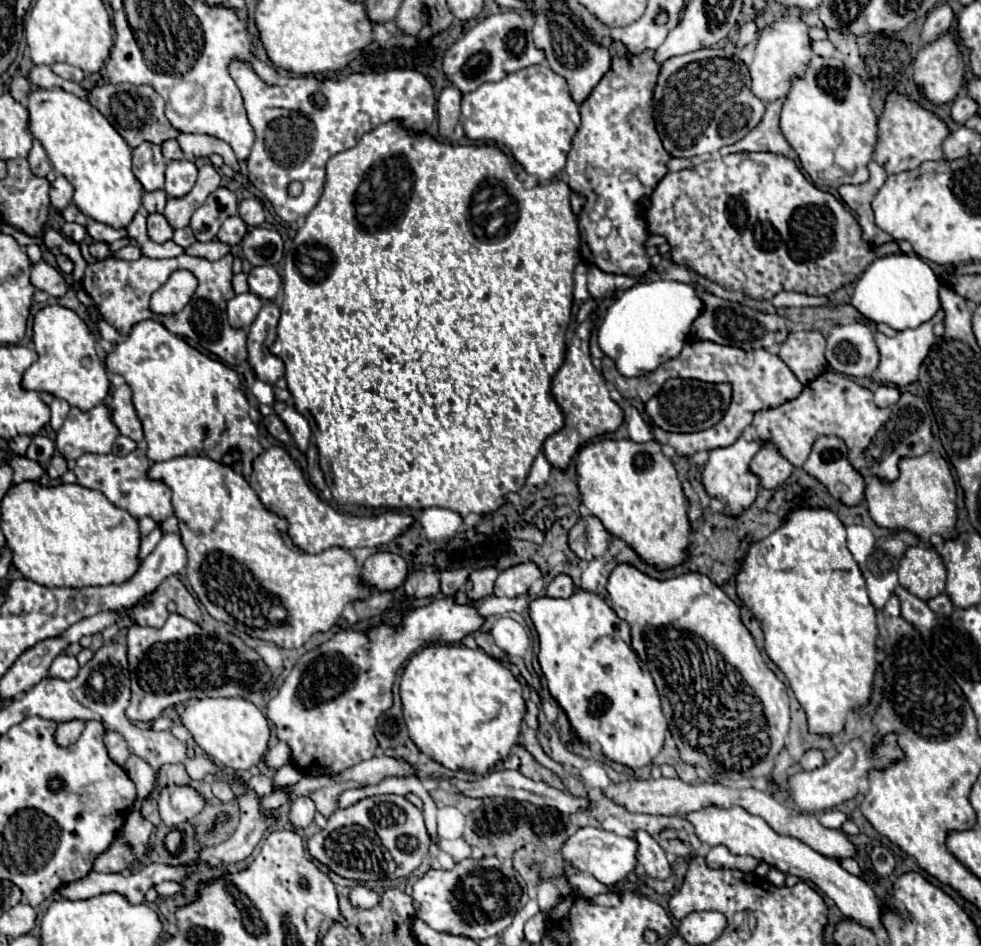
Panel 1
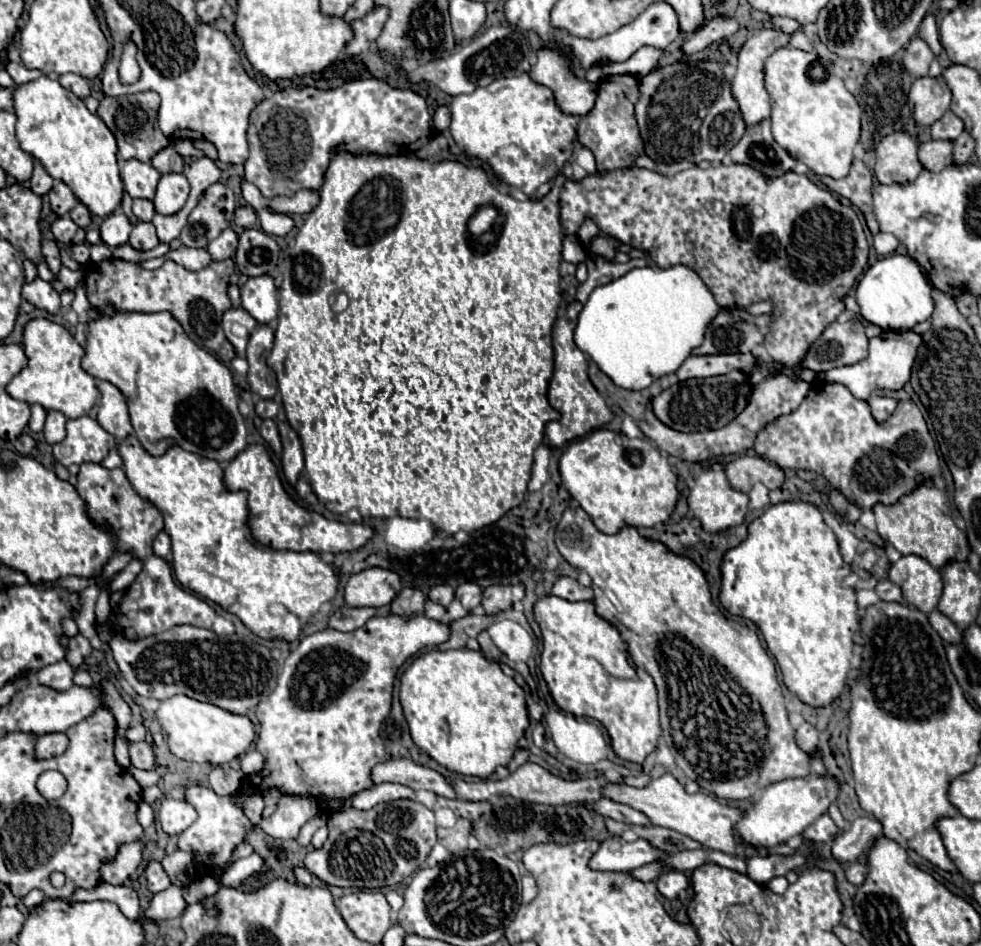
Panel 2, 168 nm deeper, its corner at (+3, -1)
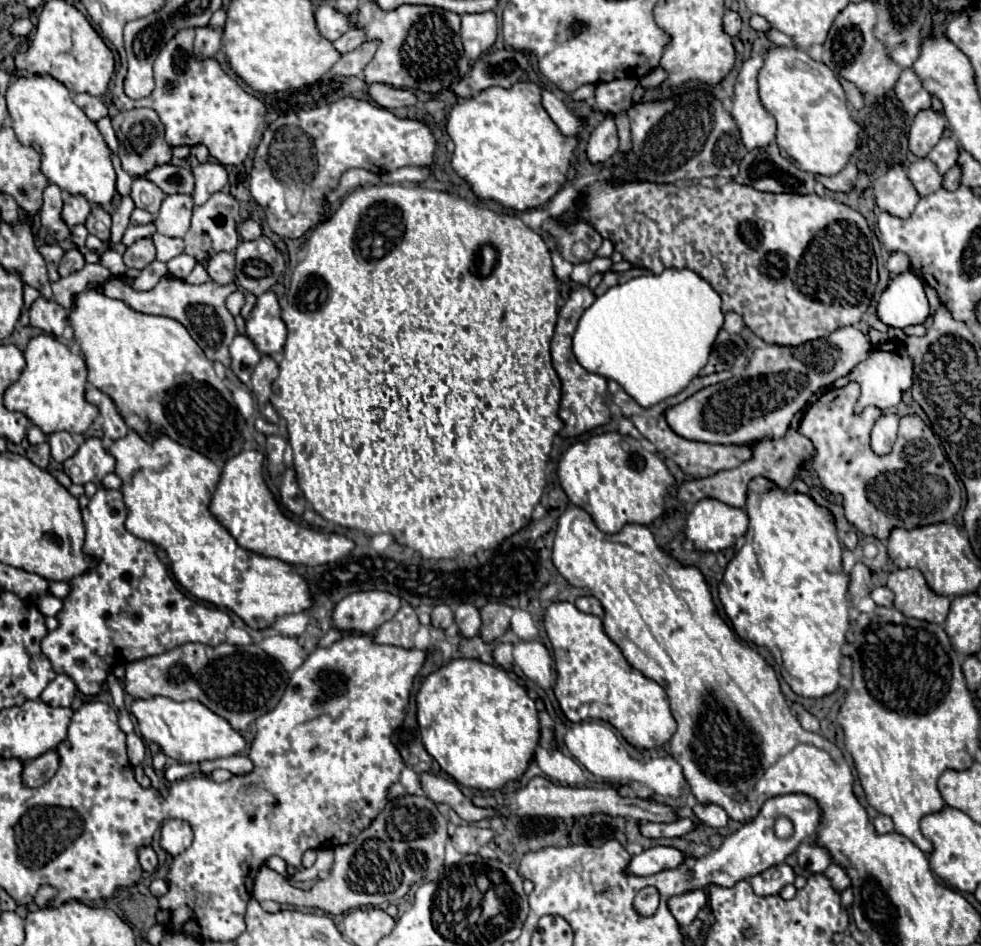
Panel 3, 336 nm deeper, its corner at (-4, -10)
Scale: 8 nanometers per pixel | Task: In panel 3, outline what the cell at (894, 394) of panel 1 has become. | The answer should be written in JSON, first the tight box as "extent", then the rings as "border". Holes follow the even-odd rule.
{"extent":[870,414,898,456],"border":[[[882,414],[870,434],[870,446],[872,446],[874,454],[878,454],[878,456],[888,454],[896,440],[896,432],[898,432],[898,416]]]}

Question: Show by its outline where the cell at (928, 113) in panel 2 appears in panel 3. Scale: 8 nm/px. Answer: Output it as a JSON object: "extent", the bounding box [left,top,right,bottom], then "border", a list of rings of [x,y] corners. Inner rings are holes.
{"extent":[908,110,944,158],"border":[[[922,110],[912,120],[910,132],[908,132],[908,150],[918,156],[926,158],[930,148],[942,138],[944,130],[944,118],[932,110]]]}

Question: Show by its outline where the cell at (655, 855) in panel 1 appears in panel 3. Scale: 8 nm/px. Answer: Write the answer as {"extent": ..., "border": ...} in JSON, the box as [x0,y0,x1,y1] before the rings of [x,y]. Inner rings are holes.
{"extent":[668,890,706,926],"border":[[[692,890],[682,896],[674,896],[668,902],[668,906],[680,926],[690,926],[692,920],[696,918],[696,914],[704,908],[704,904],[706,904],[706,894],[702,890]]]}

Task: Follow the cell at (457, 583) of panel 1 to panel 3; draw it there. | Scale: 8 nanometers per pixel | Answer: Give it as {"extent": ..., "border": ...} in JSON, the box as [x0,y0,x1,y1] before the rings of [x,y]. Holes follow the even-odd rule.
{"extent":[430,604,454,630],"border":[[[446,604],[436,606],[436,608],[432,610],[430,616],[432,616],[432,626],[434,626],[434,628],[442,628],[442,630],[446,630],[446,628],[454,622],[454,614],[452,614],[450,606],[446,606]]]}

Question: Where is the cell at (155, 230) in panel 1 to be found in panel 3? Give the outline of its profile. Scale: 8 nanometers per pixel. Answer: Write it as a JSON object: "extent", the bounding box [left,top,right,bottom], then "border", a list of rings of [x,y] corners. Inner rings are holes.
{"extent":[124,238,156,270],"border":[[[142,238],[142,240],[134,242],[124,252],[124,264],[128,268],[136,268],[136,270],[146,268],[150,262],[154,262],[154,258],[156,258],[156,252],[154,252],[154,244],[150,238]]]}

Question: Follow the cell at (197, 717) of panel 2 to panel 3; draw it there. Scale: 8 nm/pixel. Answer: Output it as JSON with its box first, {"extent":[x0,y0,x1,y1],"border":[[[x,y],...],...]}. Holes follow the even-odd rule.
{"extent":[130,696,246,764],"border":[[[154,696],[148,700],[138,698],[132,702],[130,710],[138,722],[140,736],[144,740],[156,742],[168,758],[172,758],[180,764],[188,764],[188,762],[194,764],[194,762],[204,762],[204,760],[226,758],[226,756],[240,754],[246,748],[246,740],[224,718],[220,718],[218,714],[208,710],[198,700],[174,702],[164,696]]]}

